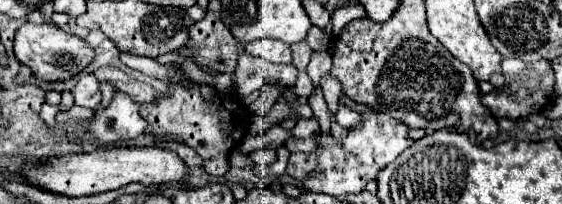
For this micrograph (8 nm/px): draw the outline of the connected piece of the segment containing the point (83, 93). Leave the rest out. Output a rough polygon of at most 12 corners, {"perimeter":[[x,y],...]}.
{"perimeter":[[79,72],[71,90],[75,104],[97,108],[101,102],[99,80]]}

